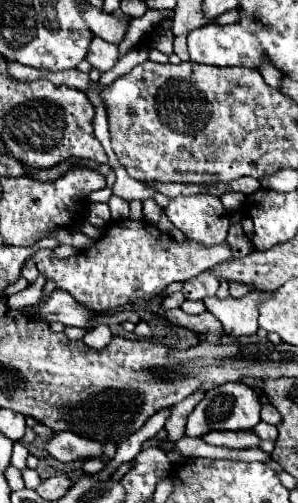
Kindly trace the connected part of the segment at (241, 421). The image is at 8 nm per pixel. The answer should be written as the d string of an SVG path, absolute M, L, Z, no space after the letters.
M227 382L227 384L221 384L213 390L209 390L205 394L205 398L195 406L195 410L191 412L191 416L187 420L185 434L203 438L205 434L209 434L213 430L251 430L261 422L259 410L261 410L259 394L253 388L249 388L241 382Z

